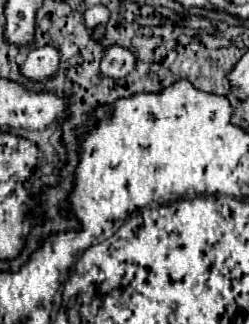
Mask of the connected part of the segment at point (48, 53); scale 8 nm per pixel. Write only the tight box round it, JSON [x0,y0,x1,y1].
[20,45,60,81]

